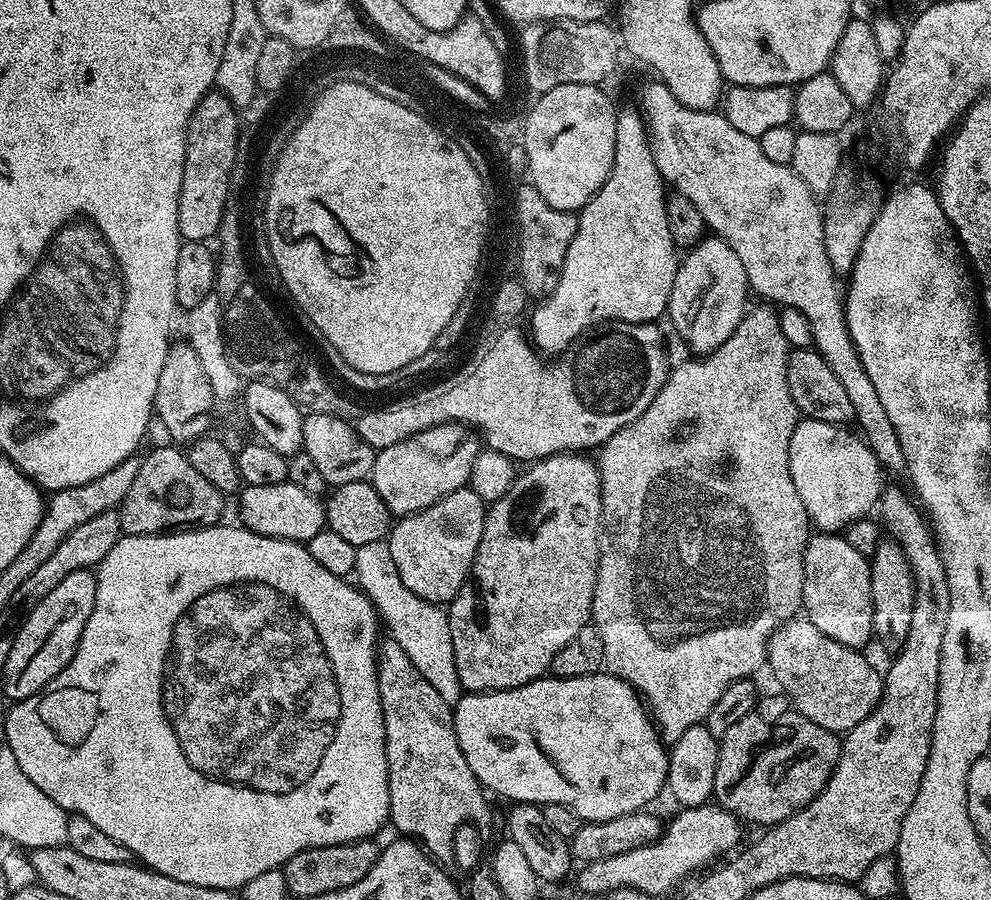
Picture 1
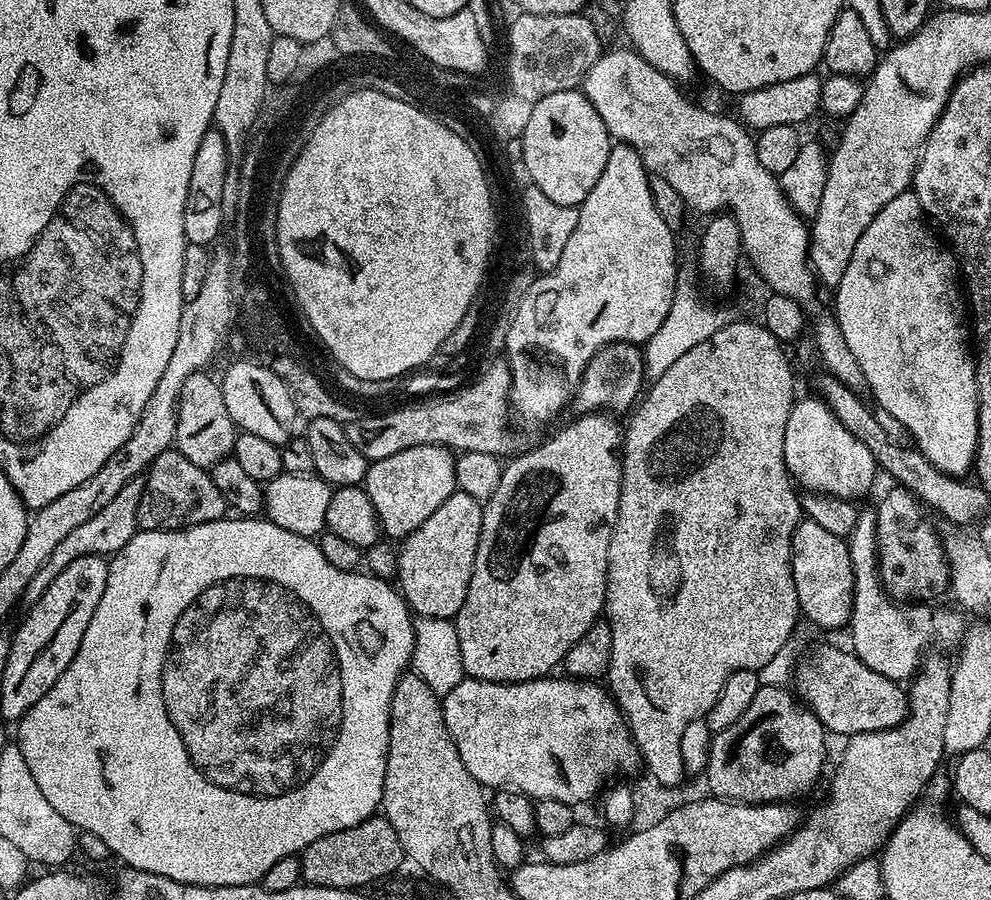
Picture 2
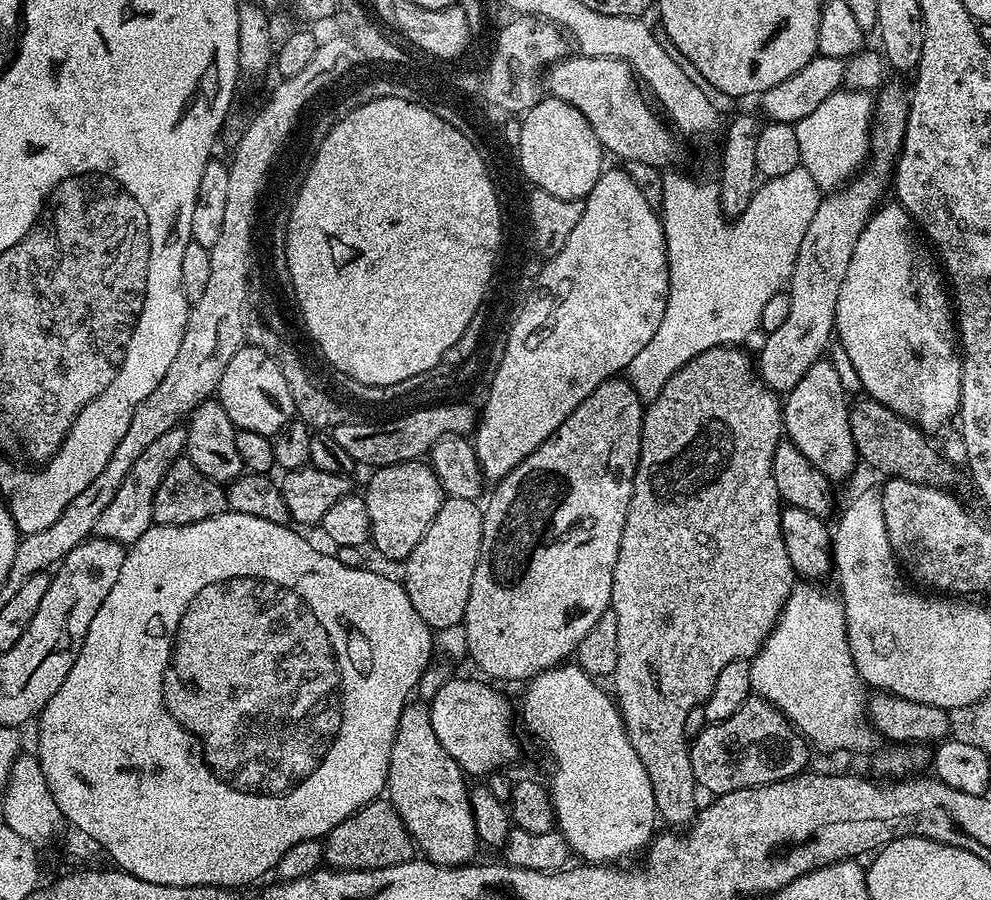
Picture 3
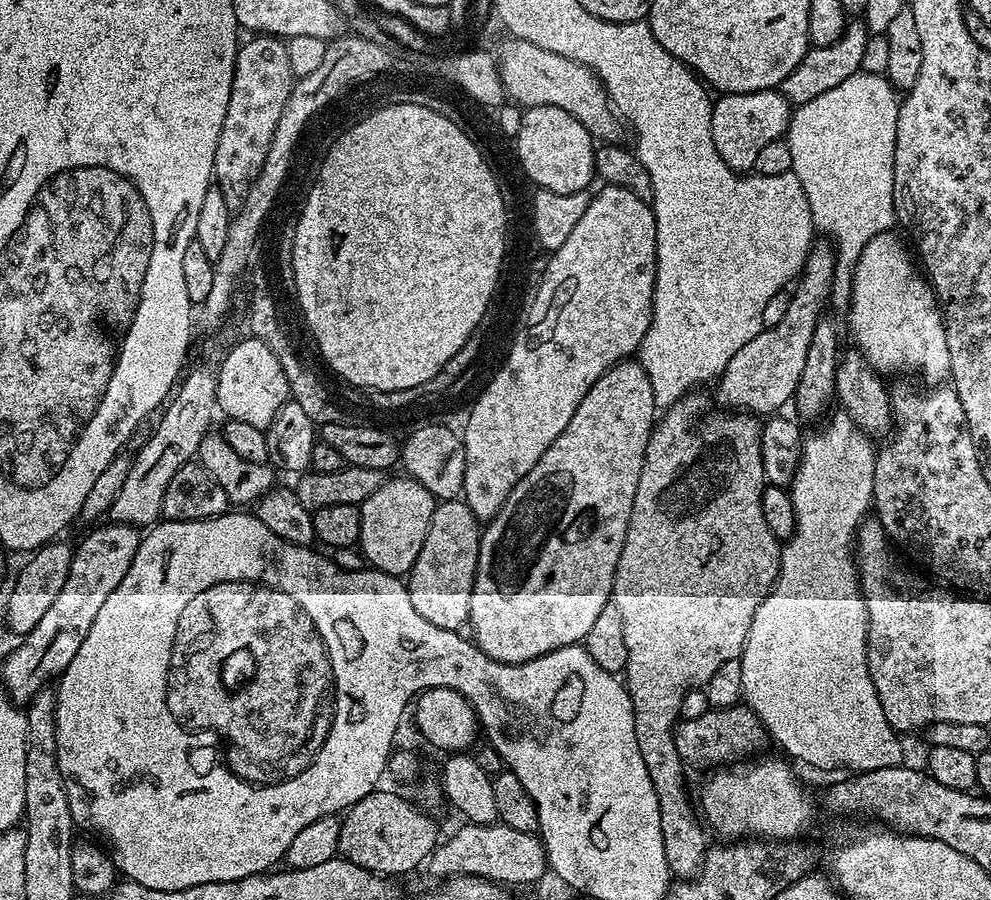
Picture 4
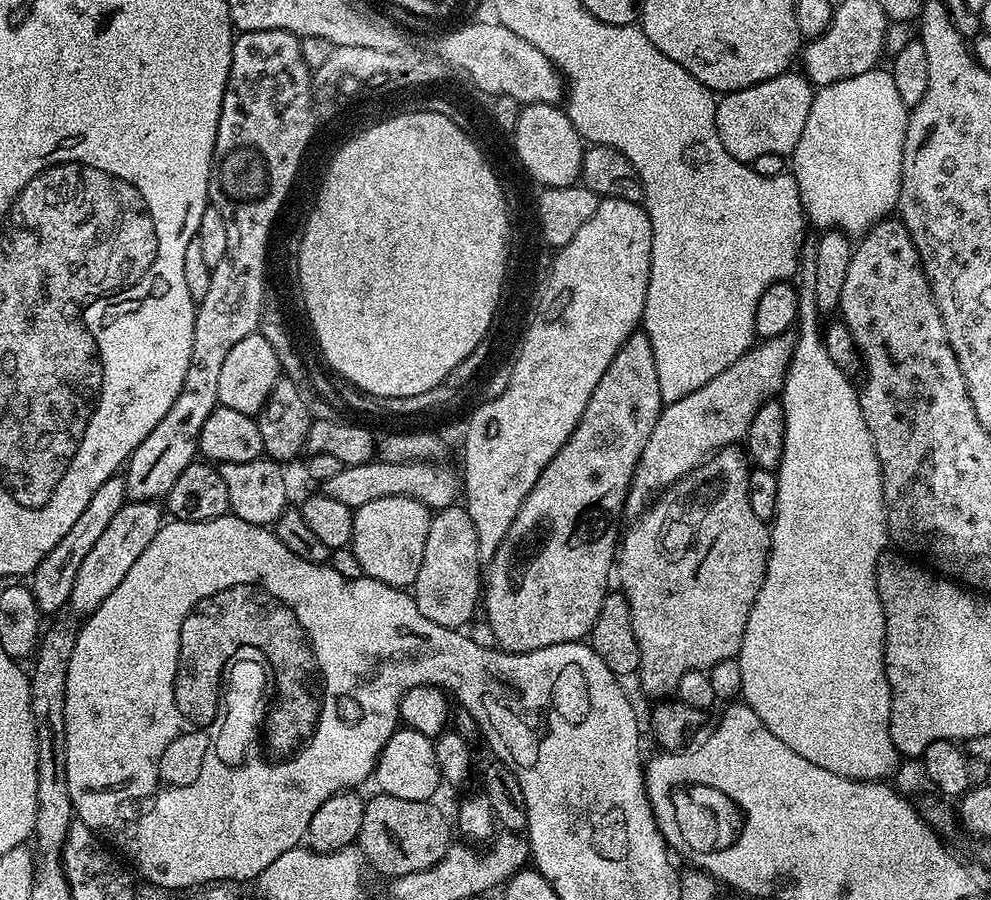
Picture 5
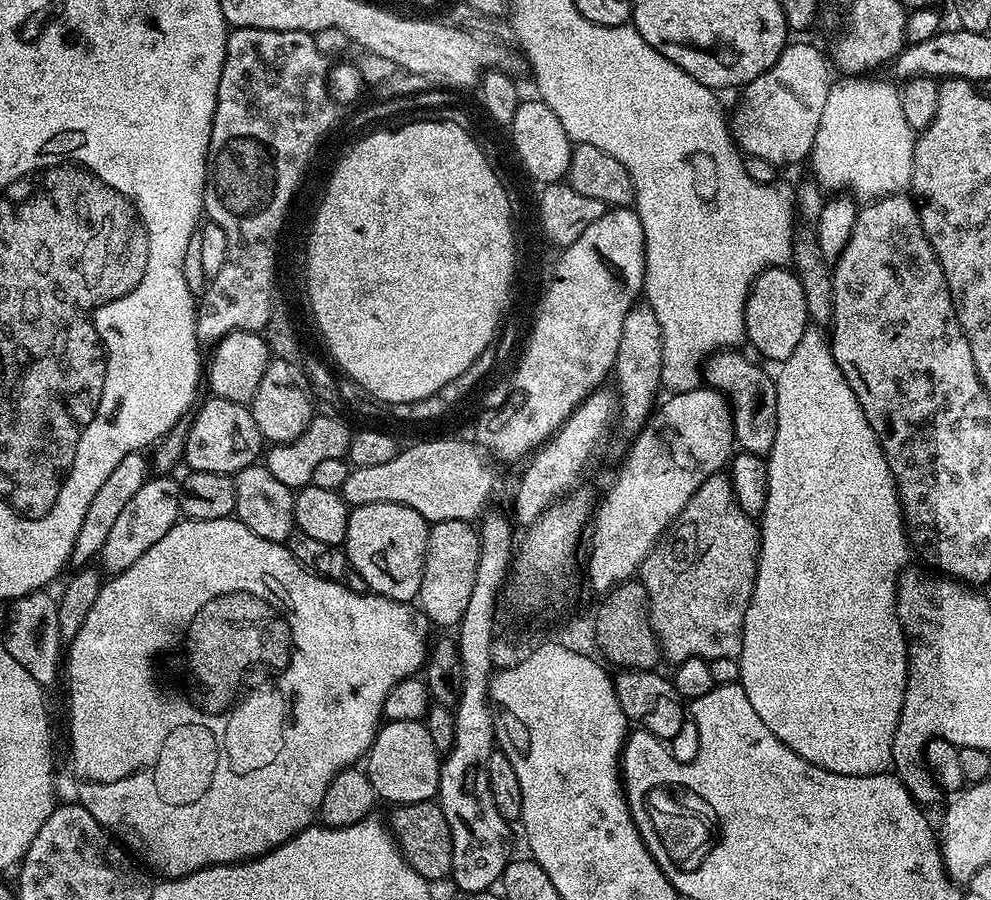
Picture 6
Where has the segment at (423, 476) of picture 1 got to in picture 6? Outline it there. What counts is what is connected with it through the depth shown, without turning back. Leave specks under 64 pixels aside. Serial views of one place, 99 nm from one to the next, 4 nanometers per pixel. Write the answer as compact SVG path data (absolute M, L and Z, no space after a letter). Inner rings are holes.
M386 502L358 506L349 511L346 538L342 547L348 556L350 568L362 574L369 593L407 604L415 601L420 595L429 527L429 521L424 520L418 510L410 510L410 506Z

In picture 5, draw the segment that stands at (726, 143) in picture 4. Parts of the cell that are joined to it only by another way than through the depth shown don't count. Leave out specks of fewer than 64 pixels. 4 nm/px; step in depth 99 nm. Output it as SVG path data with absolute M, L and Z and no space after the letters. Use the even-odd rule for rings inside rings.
M796 70L783 72L766 82L758 82L737 92L723 93L716 105L716 125L722 146L735 160L750 162L761 154L787 157L805 129L810 115L814 86Z

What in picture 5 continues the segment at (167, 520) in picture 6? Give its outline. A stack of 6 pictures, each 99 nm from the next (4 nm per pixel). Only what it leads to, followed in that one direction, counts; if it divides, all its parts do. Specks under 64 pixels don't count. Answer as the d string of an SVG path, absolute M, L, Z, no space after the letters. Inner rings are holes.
M151 500L125 502L122 510L118 510L118 514L114 514L110 526L106 526L104 533L98 537L98 542L94 542L94 547L91 548L90 554L86 554L82 567L78 570L78 578L74 578L74 590L70 601L71 611L76 614L81 614L80 612L91 614L94 610L98 610L98 606L102 606L102 602L106 602L106 598L110 598L110 594L114 594L114 590L121 584L122 578L126 578L130 566L134 566L134 562L138 562L142 550L146 550L146 546L150 546L154 534L158 534L160 526L165 523L165 520L165 509L159 503Z

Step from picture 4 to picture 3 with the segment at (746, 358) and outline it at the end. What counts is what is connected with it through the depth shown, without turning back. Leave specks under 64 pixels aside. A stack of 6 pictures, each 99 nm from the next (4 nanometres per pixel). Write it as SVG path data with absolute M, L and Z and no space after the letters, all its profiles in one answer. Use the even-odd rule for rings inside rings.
M892 82L885 83L884 87L879 89L874 100L874 115L870 131L870 159L867 161L866 167L859 174L853 175L839 190L833 191L821 199L818 211L815 212L814 219L811 220L810 227L807 228L806 235L802 238L802 246L798 246L798 258L794 262L792 277L788 279L786 285L786 291L790 298L790 315L786 317L786 322L782 322L782 326L778 326L778 330L769 332L763 337L764 345L760 348L760 360L758 356L758 375L766 387L777 394L787 394L794 390L794 386L798 385L810 366L825 355L824 351L828 348L828 339L833 339L838 290L842 290L842 282L846 278L846 269L850 266L850 257L854 254L858 234L862 234L862 230L868 225L868 219L881 203L880 195L883 194L884 187L887 184L889 187L894 176L896 157L900 154L900 147L906 134L908 97L909 93L905 89L903 92L898 85L892 84Z

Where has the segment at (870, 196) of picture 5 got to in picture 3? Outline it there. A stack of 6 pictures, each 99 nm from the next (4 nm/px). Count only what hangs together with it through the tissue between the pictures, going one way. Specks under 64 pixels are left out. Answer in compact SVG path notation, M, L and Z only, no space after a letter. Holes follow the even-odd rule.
M842 88L794 125L801 167L823 191L845 183L869 157L873 115L874 100L869 93Z

